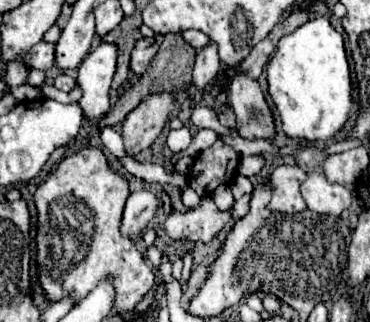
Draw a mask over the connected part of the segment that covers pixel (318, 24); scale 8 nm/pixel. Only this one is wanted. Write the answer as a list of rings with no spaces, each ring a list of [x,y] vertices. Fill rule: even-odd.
[[[328,18],[308,20],[296,32],[278,42],[276,54],[268,62],[268,92],[282,120],[282,130],[294,140],[328,142],[350,118],[352,78],[344,48],[344,36],[332,28]]]

